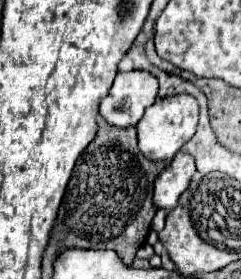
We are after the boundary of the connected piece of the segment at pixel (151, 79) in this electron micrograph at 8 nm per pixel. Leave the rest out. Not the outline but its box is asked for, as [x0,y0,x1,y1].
[99,71,157,127]

